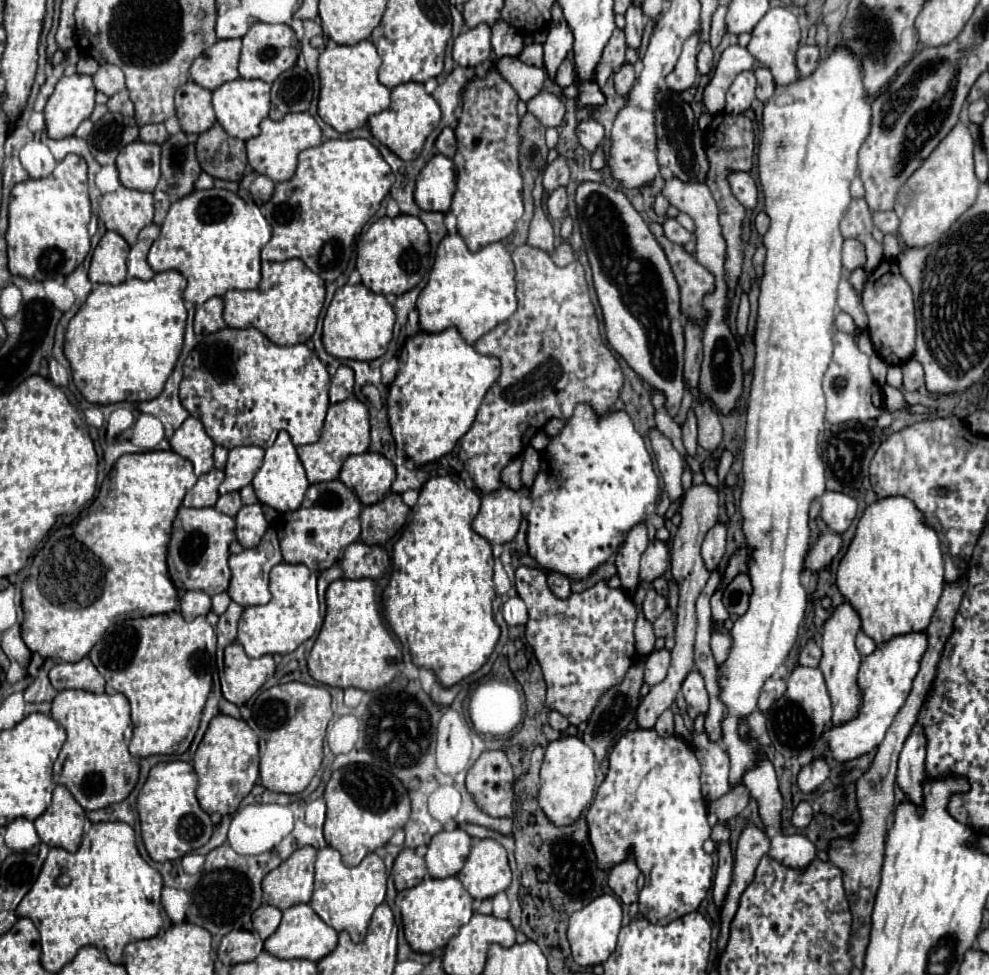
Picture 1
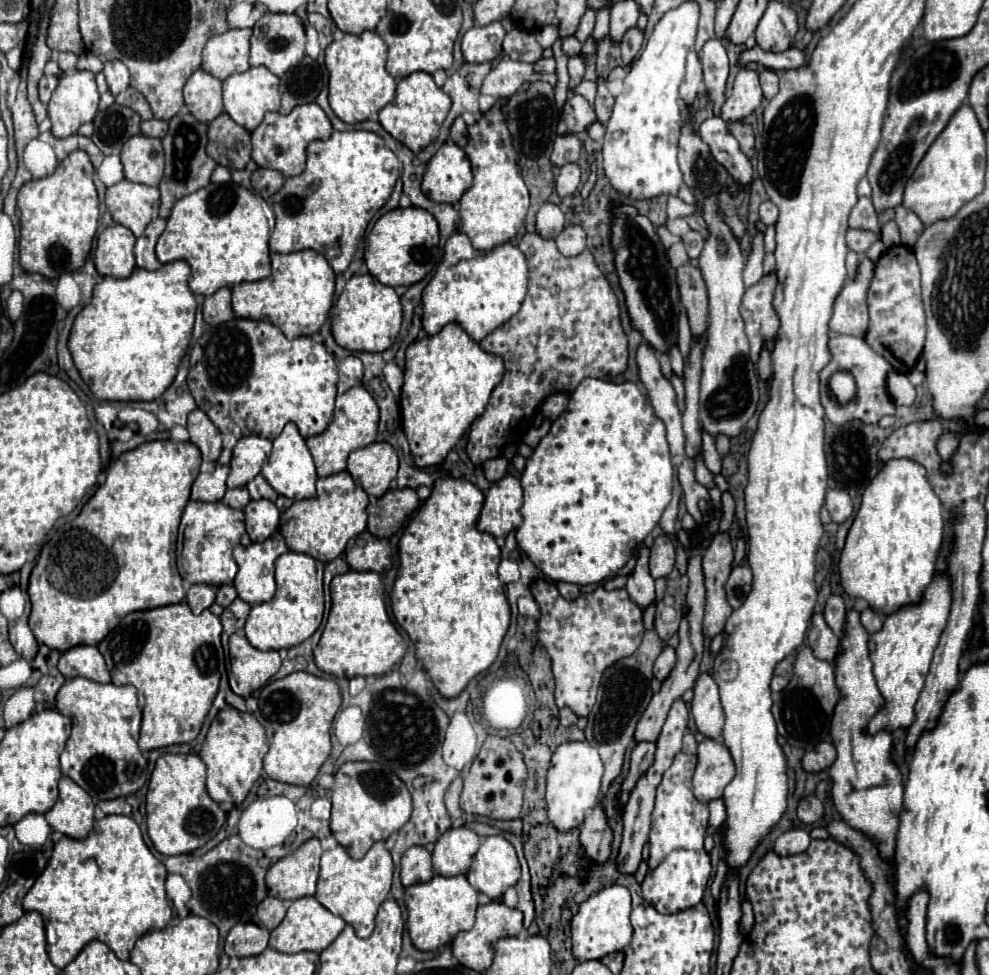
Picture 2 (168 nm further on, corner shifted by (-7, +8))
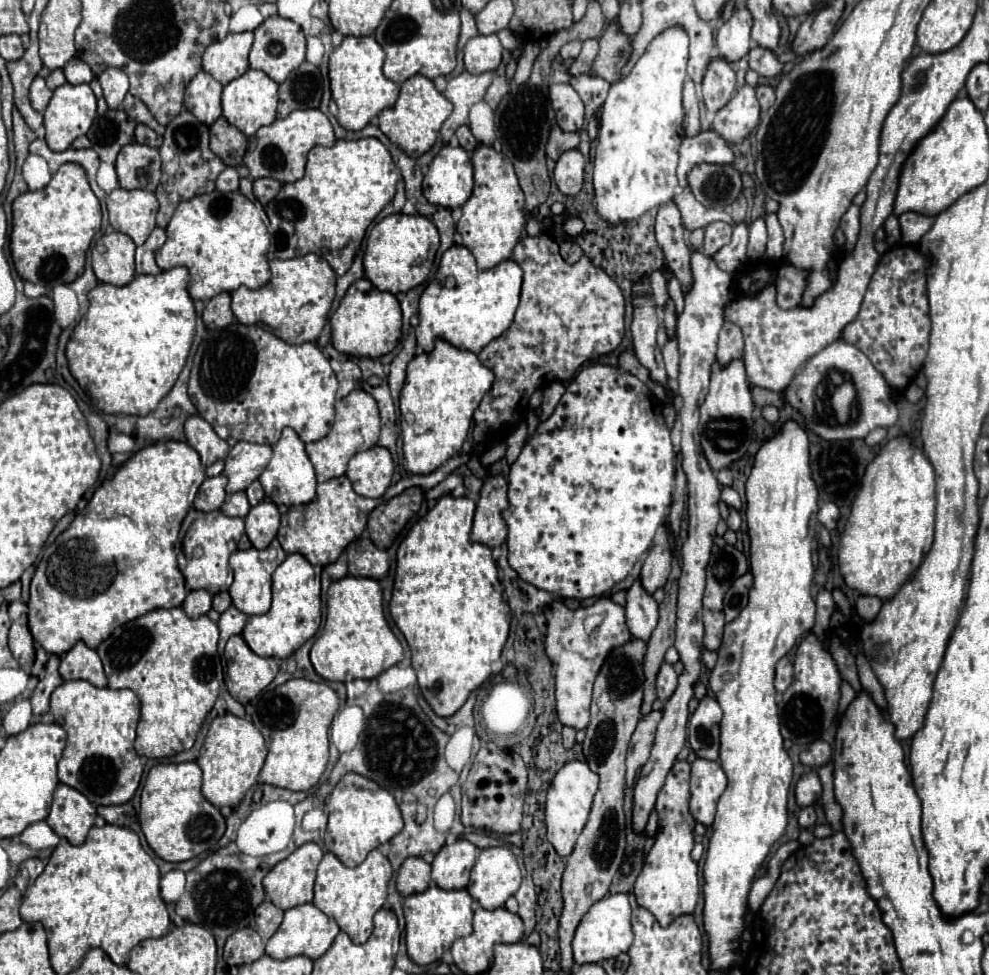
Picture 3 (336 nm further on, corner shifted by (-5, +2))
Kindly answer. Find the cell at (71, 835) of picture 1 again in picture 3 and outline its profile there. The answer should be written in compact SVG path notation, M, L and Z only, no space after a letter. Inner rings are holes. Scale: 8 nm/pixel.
M63 783L57 785L47 823L59 837L65 837L71 845L81 845L95 825L95 817L97 811L83 793Z

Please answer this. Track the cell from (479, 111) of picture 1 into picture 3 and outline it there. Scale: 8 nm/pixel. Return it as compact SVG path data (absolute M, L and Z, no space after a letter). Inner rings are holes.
M479 145L473 153L475 189L469 201L461 207L463 217L457 223L457 231L463 235L463 245L475 255L479 271L491 269L509 259L525 227L525 197L519 187L511 161L497 153L489 145Z

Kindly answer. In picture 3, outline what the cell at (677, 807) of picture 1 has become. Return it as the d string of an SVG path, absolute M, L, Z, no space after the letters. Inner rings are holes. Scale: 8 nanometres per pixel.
M677 761L667 773L665 785L657 797L659 835L653 849L645 857L641 875L635 881L635 899L641 907L649 909L659 925L667 927L679 915L691 915L701 896L699 867L691 859L695 819L689 813L689 771L687 761Z

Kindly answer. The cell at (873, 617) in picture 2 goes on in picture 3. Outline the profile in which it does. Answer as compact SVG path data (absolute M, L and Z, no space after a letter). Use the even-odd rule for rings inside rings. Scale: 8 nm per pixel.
M861 595L855 603L855 609L857 609L857 615L863 619L863 621L873 621L875 615L879 613L881 609L881 599L879 597L869 597L869 595Z

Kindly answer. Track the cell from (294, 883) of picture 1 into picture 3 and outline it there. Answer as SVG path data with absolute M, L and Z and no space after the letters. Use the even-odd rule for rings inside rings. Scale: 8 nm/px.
M305 843L297 847L287 859L279 861L263 879L265 900L273 901L279 909L287 911L291 907L313 901L315 871L323 857L317 843Z

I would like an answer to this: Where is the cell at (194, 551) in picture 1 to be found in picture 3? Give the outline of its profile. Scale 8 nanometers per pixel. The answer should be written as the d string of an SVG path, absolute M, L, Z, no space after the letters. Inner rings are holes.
M191 509L185 523L191 523L185 537L183 547L177 554L178 567L185 577L185 585L189 591L205 589L211 595L227 591L233 583L233 571L229 567L229 555L237 551L237 543L243 535L243 519L239 517L227 517L221 511L195 511Z

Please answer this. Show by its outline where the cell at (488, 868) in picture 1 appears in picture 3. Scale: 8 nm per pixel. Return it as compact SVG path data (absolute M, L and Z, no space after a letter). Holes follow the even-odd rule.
M489 847L481 851L475 867L471 869L467 891L483 909L497 909L505 905L519 885L521 871L511 849Z

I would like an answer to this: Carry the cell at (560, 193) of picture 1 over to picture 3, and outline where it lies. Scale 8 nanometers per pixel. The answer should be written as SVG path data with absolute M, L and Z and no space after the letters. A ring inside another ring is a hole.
M569 149L563 153L553 169L553 179L563 195L577 195L583 189L585 157L579 149Z

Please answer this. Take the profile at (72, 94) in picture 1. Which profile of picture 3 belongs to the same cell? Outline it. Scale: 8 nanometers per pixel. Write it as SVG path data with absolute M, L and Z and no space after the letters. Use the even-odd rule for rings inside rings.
M65 83L65 85L57 87L45 109L45 129L47 129L45 141L47 141L49 149L57 151L57 153L63 149L69 149L77 137L81 137L89 131L95 115L97 115L97 103L95 103L95 95L89 85Z

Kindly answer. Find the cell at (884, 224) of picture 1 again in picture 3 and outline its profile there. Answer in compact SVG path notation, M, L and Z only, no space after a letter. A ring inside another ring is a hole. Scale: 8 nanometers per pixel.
M903 213L903 215L899 215L903 243L917 245L919 239L931 229L933 221L935 221L935 217L923 217L921 213Z

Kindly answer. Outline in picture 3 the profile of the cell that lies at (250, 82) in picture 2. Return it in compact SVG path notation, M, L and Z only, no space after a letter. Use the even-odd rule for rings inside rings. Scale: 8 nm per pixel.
M249 69L245 75L233 79L229 85L223 87L223 117L241 133L251 137L259 127L271 125L276 120L277 89L279 85L269 79L263 71Z

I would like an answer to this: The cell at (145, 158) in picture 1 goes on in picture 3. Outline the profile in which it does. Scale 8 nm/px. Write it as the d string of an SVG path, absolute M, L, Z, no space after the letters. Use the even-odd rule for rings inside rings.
M131 143L119 151L117 177L123 189L145 189L155 191L161 179L159 151L149 145Z

